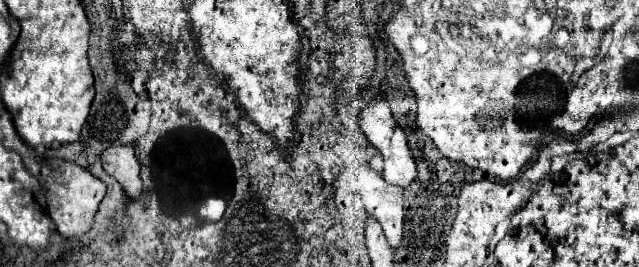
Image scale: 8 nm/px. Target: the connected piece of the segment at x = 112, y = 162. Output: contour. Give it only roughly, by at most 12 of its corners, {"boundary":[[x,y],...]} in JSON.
{"boundary":[[108,147],[102,167],[130,199],[142,195],[134,147]]}

